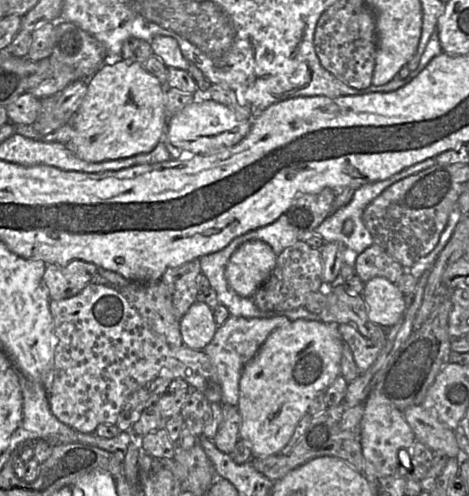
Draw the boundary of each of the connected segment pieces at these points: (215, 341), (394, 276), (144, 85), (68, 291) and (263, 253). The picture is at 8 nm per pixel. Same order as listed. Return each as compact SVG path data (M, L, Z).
M230 315L221 326L217 327L214 337L204 347L203 352L209 357L218 375L222 389L222 403L237 406L243 368L255 356L267 336L289 322L285 316L244 318Z
M375 243L354 256L353 267L363 283L374 277L384 277L397 284L407 270Z
M120 58L108 60L89 78L86 95L71 124L73 136L65 146L87 162L148 153L163 141L166 130L166 86L142 64Z
M73 260L66 266L48 264L44 283L51 300L61 300L79 294L98 273L99 267L91 262Z
M247 241L230 256L226 280L238 295L251 298L272 273L276 259L277 255L265 242Z

